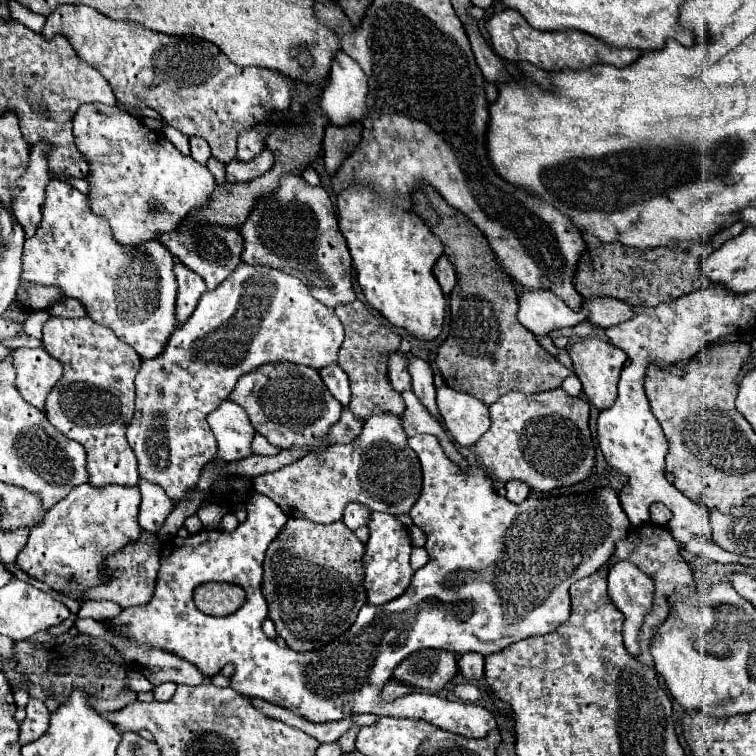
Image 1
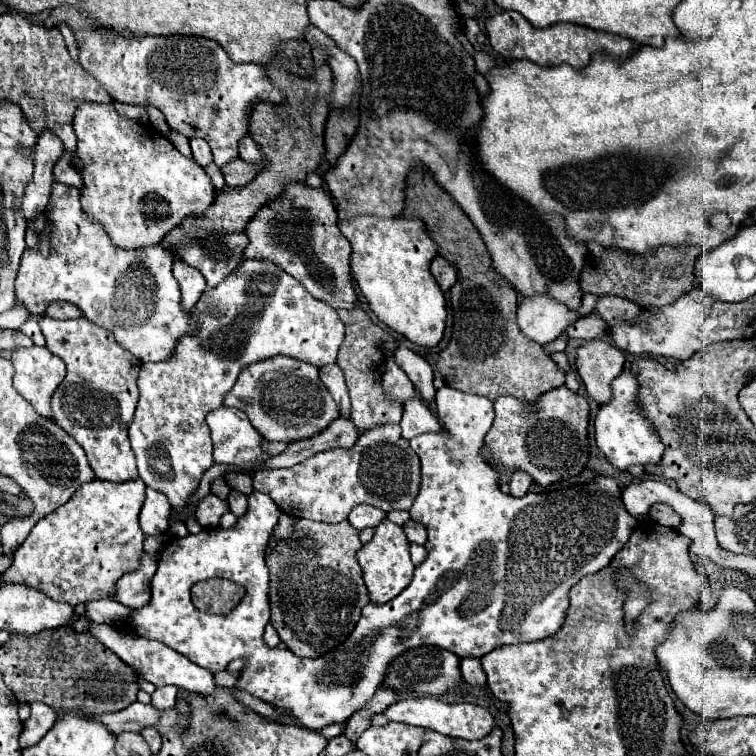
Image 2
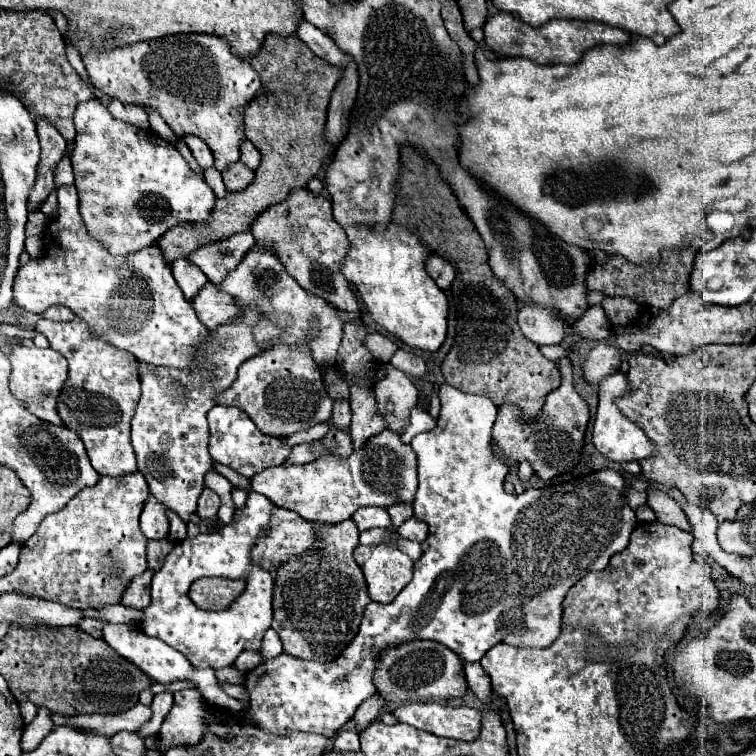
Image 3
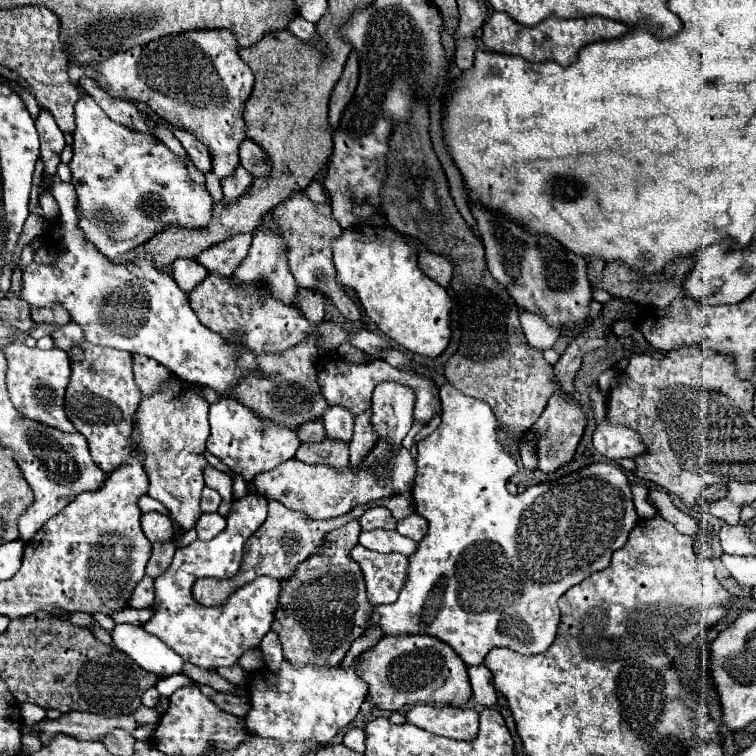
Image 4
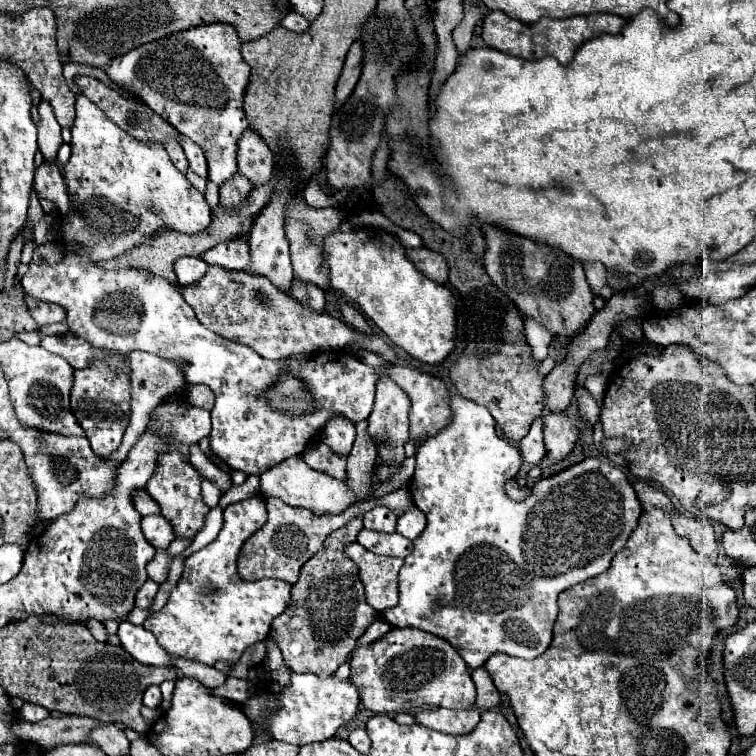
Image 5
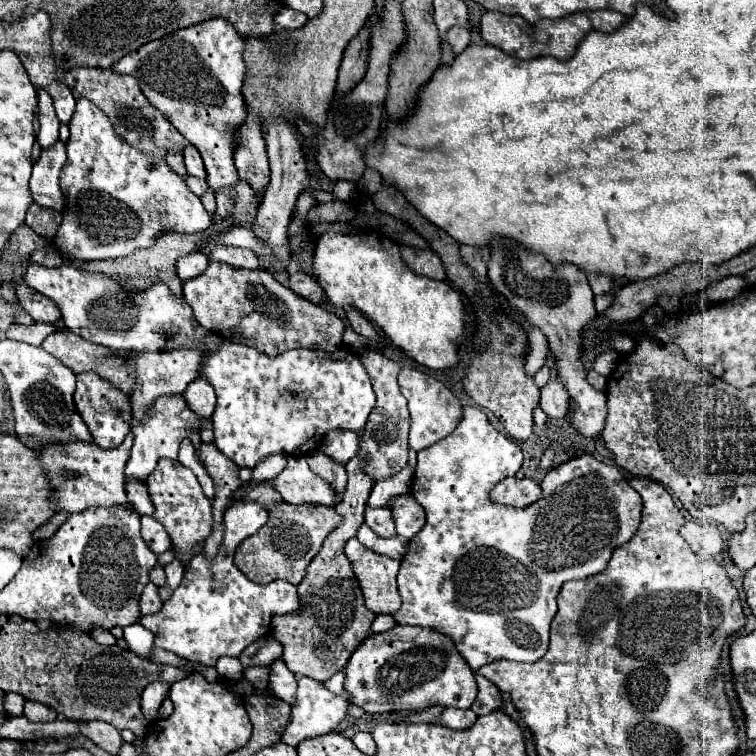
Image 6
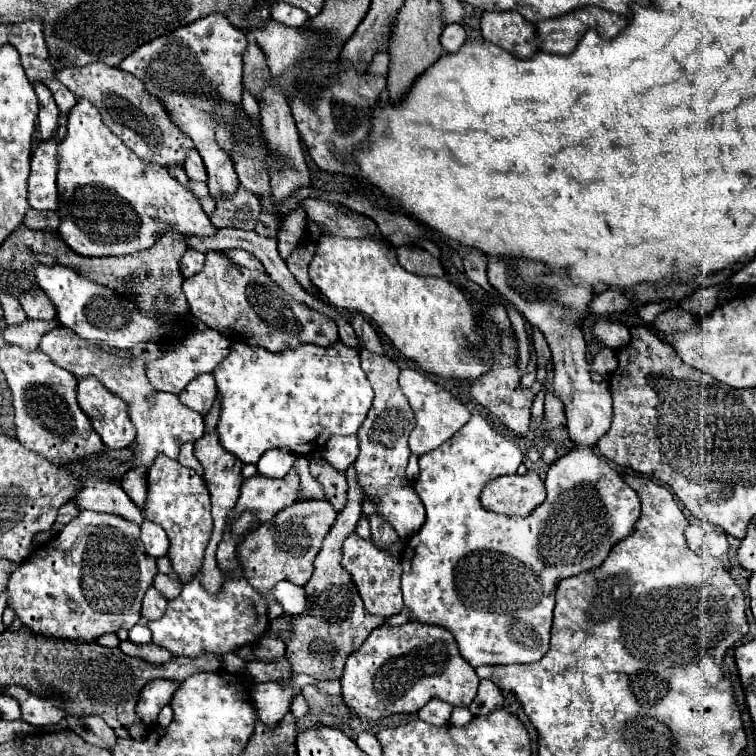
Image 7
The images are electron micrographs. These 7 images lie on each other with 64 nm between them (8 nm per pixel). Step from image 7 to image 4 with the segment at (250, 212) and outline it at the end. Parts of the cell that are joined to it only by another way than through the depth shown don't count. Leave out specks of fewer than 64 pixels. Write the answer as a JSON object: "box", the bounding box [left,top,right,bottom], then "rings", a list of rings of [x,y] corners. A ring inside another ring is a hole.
{"box":[222,166,254,200],"rings":[[[238,166],[238,168],[232,172],[232,176],[226,176],[226,178],[222,180],[224,198],[226,198],[226,200],[236,200],[238,196],[242,196],[242,194],[250,188],[252,180],[254,180],[254,176],[248,176],[248,172],[244,172],[244,168]]]}

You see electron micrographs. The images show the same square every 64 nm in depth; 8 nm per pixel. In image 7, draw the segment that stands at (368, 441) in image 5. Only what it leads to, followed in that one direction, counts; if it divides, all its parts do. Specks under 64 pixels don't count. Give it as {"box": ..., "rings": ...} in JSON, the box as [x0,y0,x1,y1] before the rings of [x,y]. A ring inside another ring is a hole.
{"box":[286,466,382,680],"rings":[[[354,466],[346,470],[348,478],[348,500],[346,506],[337,513],[336,524],[332,532],[324,538],[322,550],[314,560],[312,578],[306,582],[304,592],[308,600],[308,608],[292,616],[290,620],[290,638],[286,640],[286,658],[294,674],[308,674],[316,680],[334,680],[342,676],[346,658],[356,652],[368,634],[382,624],[380,616],[372,616],[364,610],[362,598],[352,584],[352,576],[342,566],[342,542],[356,532],[356,524],[362,518],[362,502],[364,488],[358,482],[358,474]]]}

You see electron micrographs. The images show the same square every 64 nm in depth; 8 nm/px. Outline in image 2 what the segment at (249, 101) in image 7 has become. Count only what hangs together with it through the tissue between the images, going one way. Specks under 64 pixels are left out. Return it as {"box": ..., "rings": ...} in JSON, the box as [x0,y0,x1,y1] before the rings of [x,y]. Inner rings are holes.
{"box":[240,134,264,162],"rings":[[[246,134],[242,140],[240,140],[240,158],[246,160],[246,162],[256,162],[260,160],[264,154],[260,152],[260,146],[254,142],[254,138],[250,134]]]}

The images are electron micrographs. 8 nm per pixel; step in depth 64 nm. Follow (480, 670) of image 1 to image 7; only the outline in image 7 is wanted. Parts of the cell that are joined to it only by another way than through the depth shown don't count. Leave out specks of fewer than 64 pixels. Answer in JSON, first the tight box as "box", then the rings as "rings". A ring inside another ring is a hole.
{"box":[470,680,504,716],"rings":[[[480,680],[478,696],[470,704],[470,712],[474,716],[478,716],[478,714],[490,714],[492,710],[502,708],[502,704],[504,704],[504,696],[502,696],[500,688],[494,682],[490,682],[490,680]]]}

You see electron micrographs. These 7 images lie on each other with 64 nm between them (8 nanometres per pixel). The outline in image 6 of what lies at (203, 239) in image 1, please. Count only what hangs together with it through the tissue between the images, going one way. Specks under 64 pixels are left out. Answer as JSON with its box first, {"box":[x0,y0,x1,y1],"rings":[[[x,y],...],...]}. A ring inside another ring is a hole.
{"box":[206,246,260,270],"rings":[[[216,246],[212,252],[206,254],[208,260],[218,260],[218,262],[224,262],[228,266],[234,266],[234,268],[248,268],[248,270],[256,270],[260,264],[258,264],[258,258],[252,250],[248,248],[236,248],[236,246]]]}

